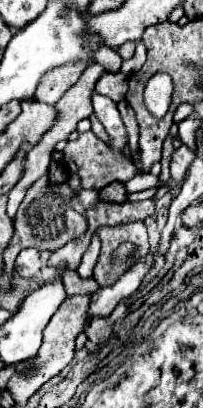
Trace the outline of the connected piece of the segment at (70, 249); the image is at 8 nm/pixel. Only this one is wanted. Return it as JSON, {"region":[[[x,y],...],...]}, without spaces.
{"region":[[[86,231],[82,237],[70,241],[68,245],[64,245],[62,249],[54,251],[52,257],[48,259],[50,265],[58,265],[58,263],[66,263],[68,269],[76,269],[80,265],[80,259],[86,251],[86,247],[90,245],[90,237],[92,237],[92,231]]]}

